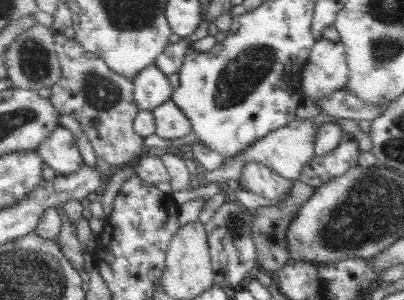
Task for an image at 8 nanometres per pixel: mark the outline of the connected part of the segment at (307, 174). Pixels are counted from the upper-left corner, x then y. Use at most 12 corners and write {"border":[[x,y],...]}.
{"border":[[356,139],[308,160],[297,179],[316,188],[356,166]]}

